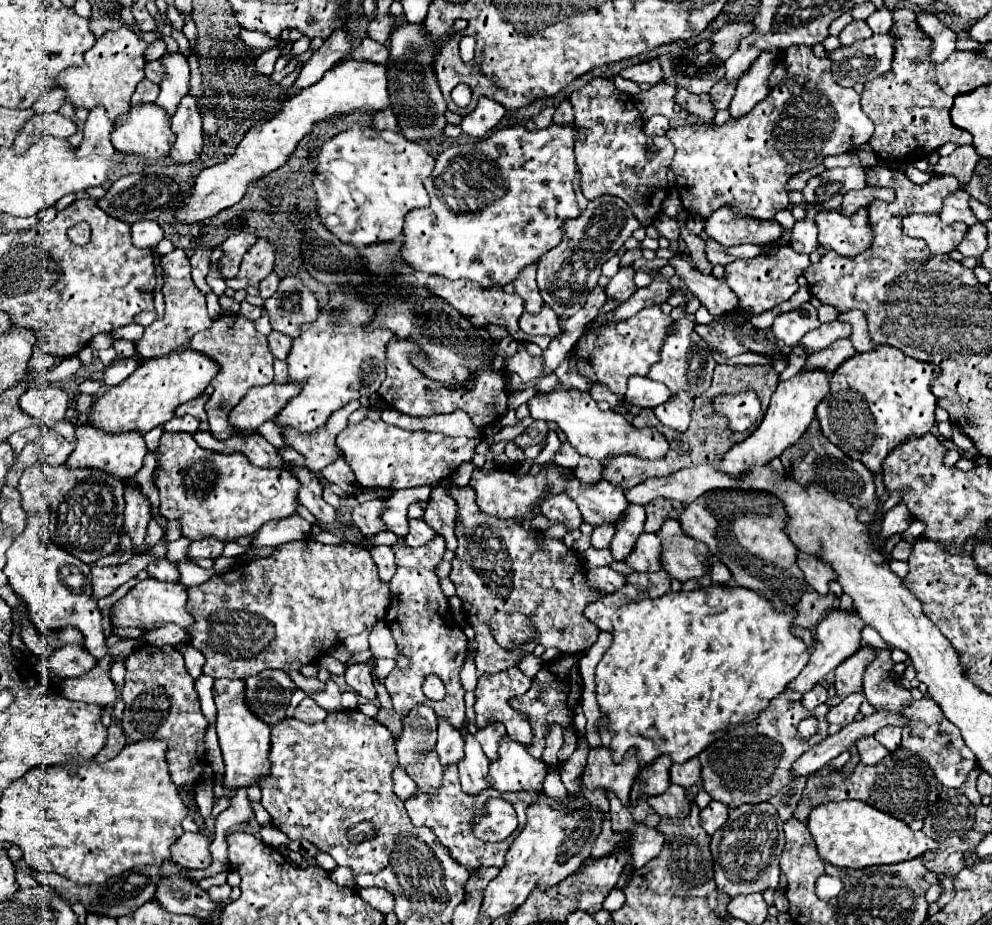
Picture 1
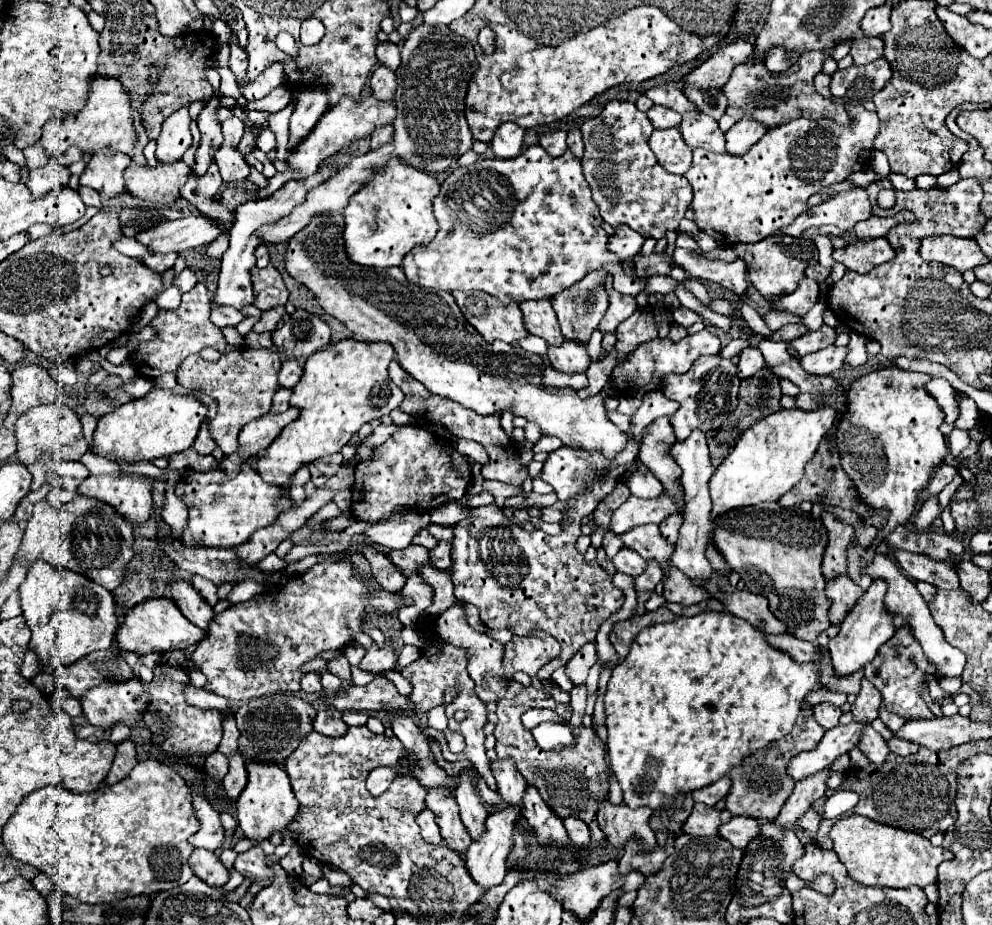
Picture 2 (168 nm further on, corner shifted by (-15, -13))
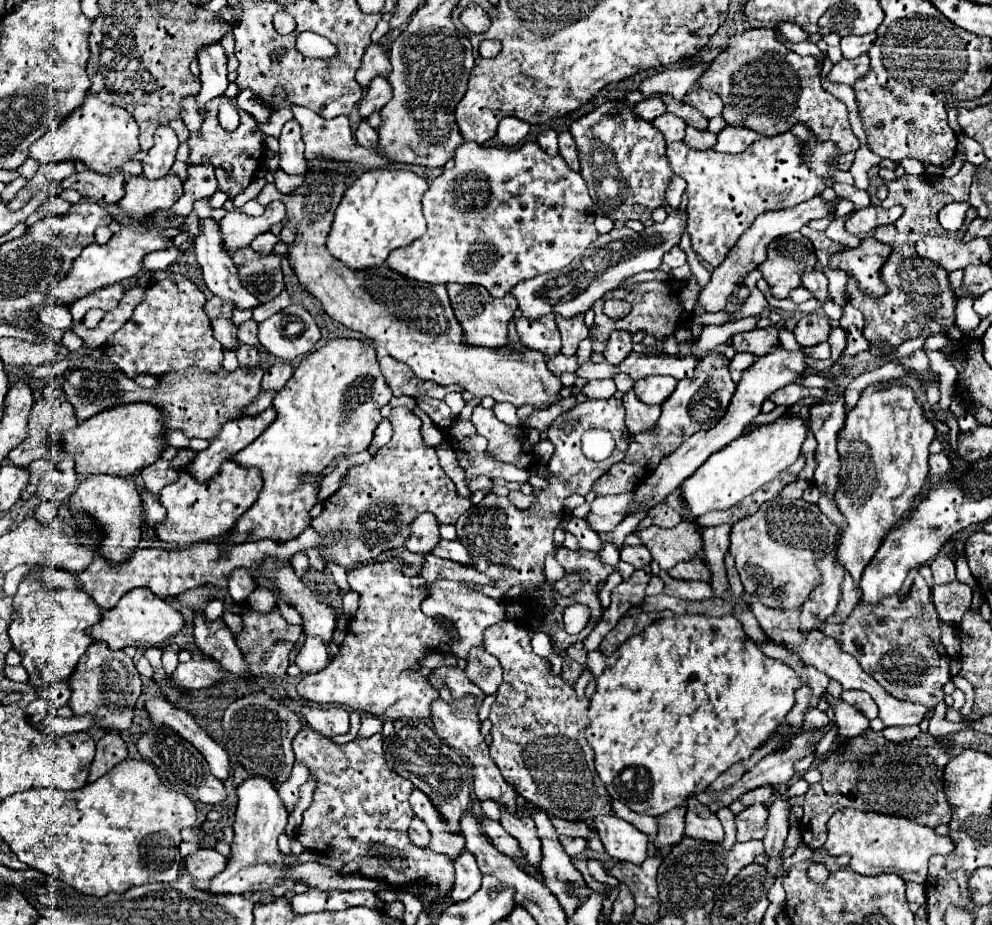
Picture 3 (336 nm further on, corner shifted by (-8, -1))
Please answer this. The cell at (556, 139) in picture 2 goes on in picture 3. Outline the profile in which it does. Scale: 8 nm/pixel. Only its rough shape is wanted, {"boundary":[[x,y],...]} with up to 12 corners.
{"boundary":[[541,133],[537,143],[547,155],[557,155],[557,133]]}

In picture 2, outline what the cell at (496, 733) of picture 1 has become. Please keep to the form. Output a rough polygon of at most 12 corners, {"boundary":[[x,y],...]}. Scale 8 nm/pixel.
{"boundary":[[512,759],[492,761],[504,803],[522,805],[524,777]]}

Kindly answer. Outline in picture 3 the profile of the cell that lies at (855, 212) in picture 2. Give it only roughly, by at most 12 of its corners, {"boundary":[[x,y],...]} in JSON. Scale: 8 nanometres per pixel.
{"boundary":[[813,197],[767,211],[741,235],[699,295],[705,313],[725,311],[773,239],[829,213]]}

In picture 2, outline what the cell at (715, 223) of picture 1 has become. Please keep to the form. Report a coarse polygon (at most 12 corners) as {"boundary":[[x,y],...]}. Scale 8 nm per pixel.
{"boundary":[[772,235],[732,249],[768,301],[792,293],[818,249]]}

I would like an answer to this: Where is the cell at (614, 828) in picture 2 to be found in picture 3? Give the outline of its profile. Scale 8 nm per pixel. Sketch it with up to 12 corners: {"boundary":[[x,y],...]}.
{"boundary":[[609,815],[595,829],[613,861],[641,865],[647,835]]}

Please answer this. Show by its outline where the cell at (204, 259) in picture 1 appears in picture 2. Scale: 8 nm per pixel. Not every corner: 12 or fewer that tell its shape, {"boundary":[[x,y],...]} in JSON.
{"boundary":[[212,303],[216,327],[238,325],[244,315],[234,307]]}

